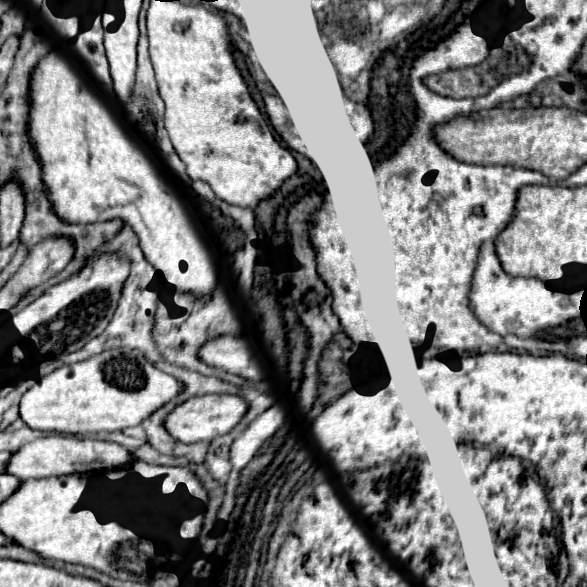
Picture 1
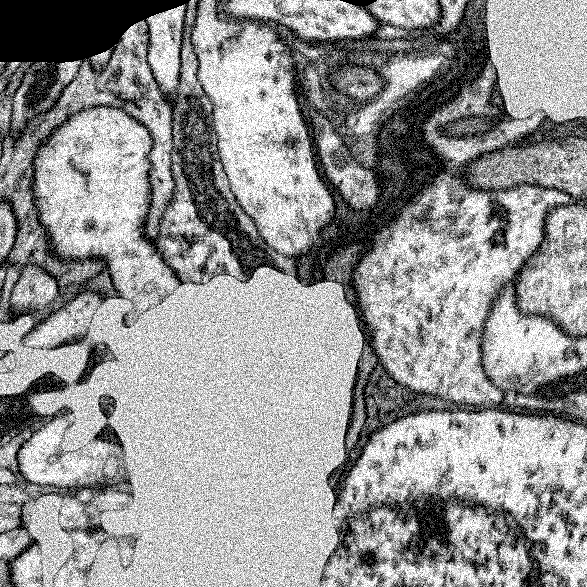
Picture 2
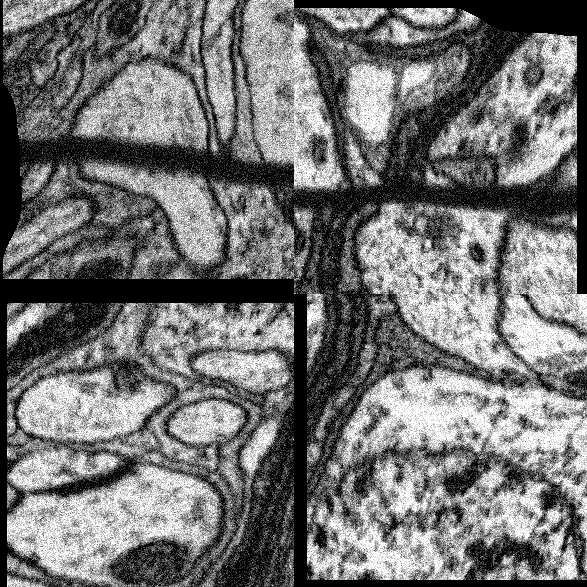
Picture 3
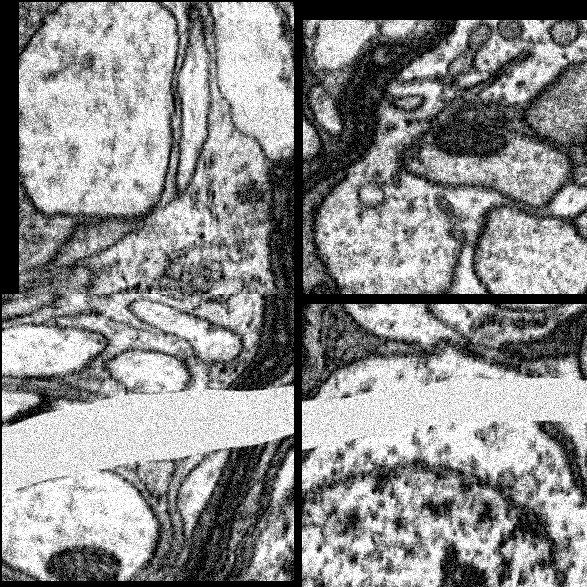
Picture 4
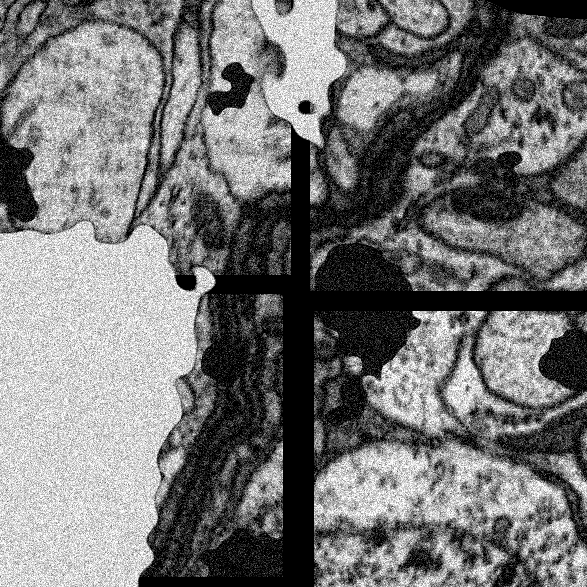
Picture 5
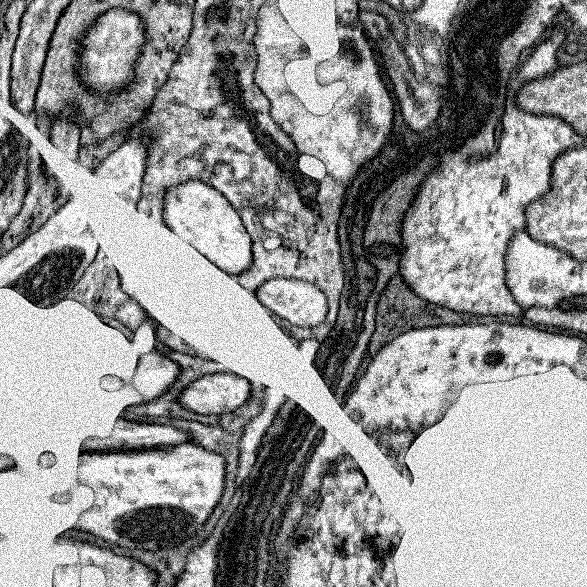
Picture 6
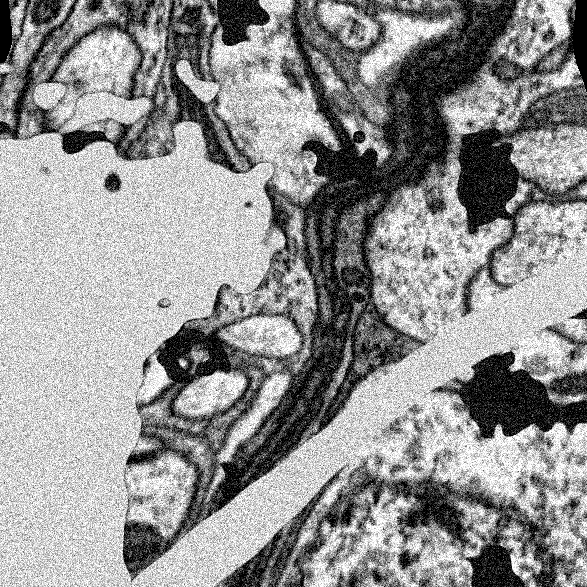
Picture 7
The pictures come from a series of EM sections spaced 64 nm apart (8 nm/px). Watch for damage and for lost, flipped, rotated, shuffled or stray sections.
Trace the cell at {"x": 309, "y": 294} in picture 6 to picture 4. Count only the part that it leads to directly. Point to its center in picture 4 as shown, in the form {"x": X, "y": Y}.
{"x": 214, "y": 345}

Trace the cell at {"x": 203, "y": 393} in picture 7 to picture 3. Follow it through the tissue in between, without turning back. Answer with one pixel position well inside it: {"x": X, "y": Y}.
{"x": 209, "y": 423}

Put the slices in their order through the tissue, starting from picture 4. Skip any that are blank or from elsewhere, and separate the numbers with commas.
4, 5, 3, 1, 2, 7, 6

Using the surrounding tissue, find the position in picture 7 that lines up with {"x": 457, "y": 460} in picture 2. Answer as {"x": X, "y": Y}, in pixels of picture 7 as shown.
{"x": 465, "y": 442}

